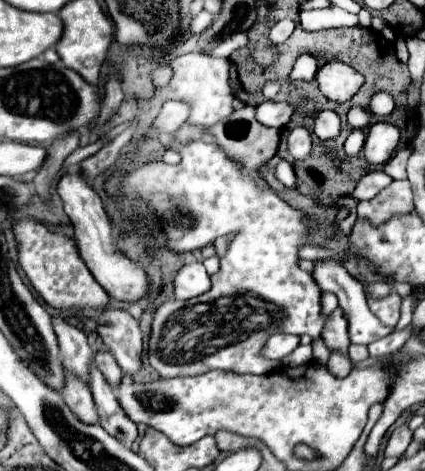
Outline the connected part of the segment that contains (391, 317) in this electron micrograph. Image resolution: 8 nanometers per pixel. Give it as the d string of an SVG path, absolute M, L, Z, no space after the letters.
M365 289L365 297L367 297L369 309L379 317L379 321L383 325L389 325L389 327L397 325L397 321L399 321L399 305L401 305L401 297L397 293L389 293L385 297L373 297Z

